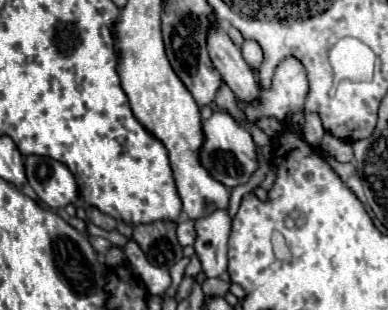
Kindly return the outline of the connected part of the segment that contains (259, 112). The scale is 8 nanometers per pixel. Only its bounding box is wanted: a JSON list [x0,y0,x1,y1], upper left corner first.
[244,59,308,119]

